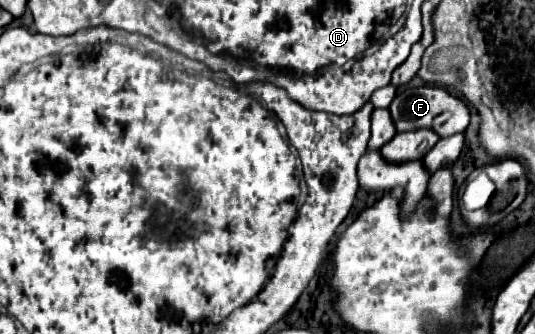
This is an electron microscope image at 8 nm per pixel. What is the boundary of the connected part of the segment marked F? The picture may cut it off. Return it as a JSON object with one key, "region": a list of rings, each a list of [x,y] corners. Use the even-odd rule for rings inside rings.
{"region":[[[405,84],[405,86],[397,88],[397,96],[393,98],[389,110],[391,110],[393,122],[397,126],[397,132],[407,132],[413,128],[431,128],[441,138],[463,132],[471,120],[467,104],[461,98],[449,94],[445,88],[439,88],[439,86],[409,86],[409,84]]]}

